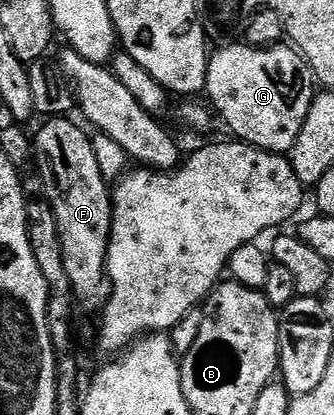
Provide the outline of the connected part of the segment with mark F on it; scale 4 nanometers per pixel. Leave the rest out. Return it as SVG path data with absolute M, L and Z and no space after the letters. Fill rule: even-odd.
M51 118L43 122L39 133L34 133L33 160L34 163L39 163L37 176L43 185L43 195L46 196L49 206L53 206L53 214L57 218L57 230L61 234L61 254L65 257L62 275L67 275L67 280L81 303L98 309L104 303L105 289L109 284L107 251L113 222L113 192L109 182L101 174L101 166L97 166L97 154L93 154L91 141L92 137L86 136L71 118Z

